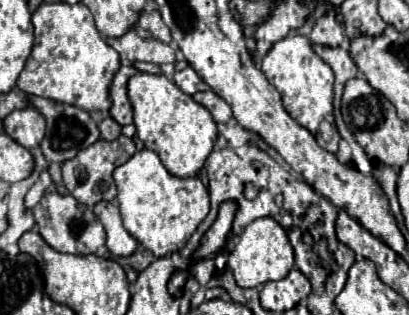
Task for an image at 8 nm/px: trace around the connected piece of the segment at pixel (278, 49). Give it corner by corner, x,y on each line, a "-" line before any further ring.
291,34
275,42
261,62
261,72
281,94
283,108
289,116
311,134
317,134
323,120
333,122
333,74
331,68
311,50
311,40
307,36

